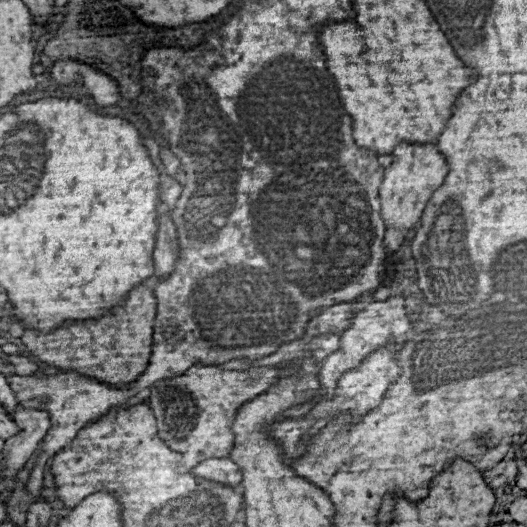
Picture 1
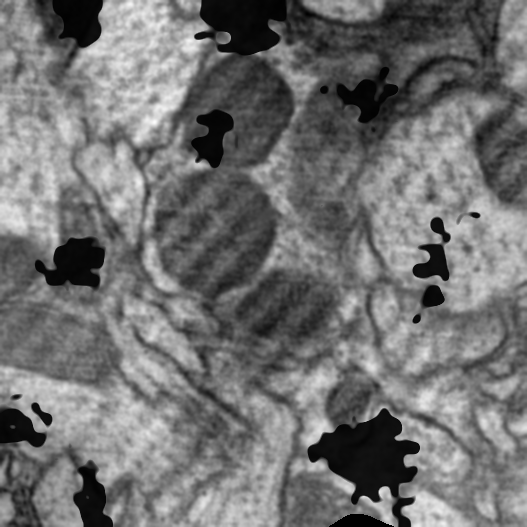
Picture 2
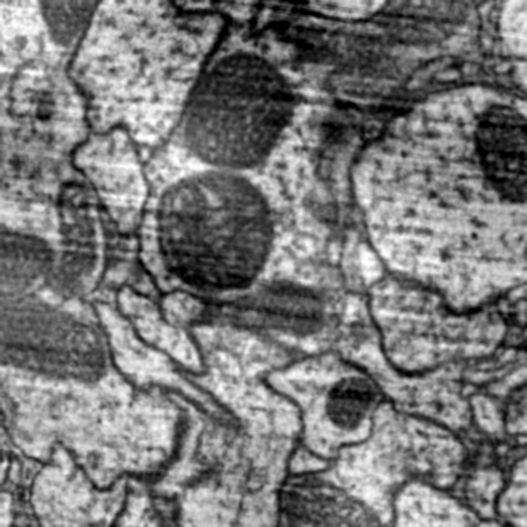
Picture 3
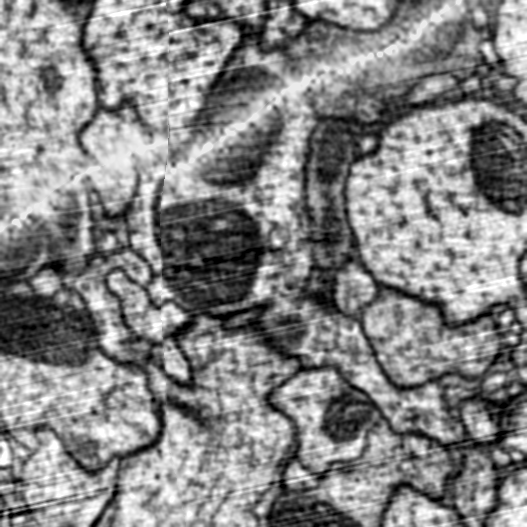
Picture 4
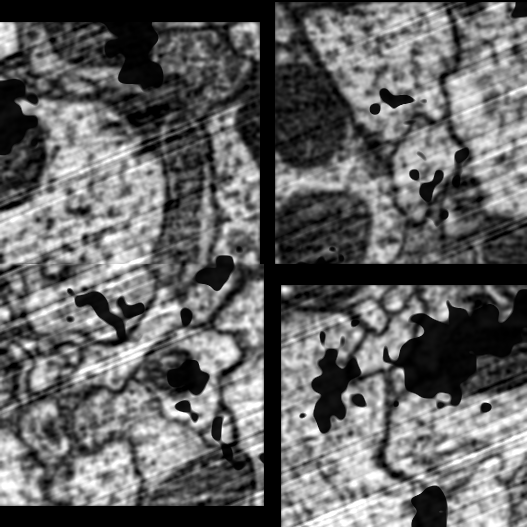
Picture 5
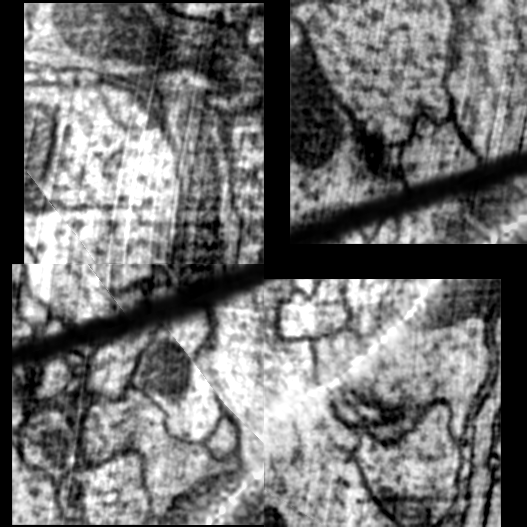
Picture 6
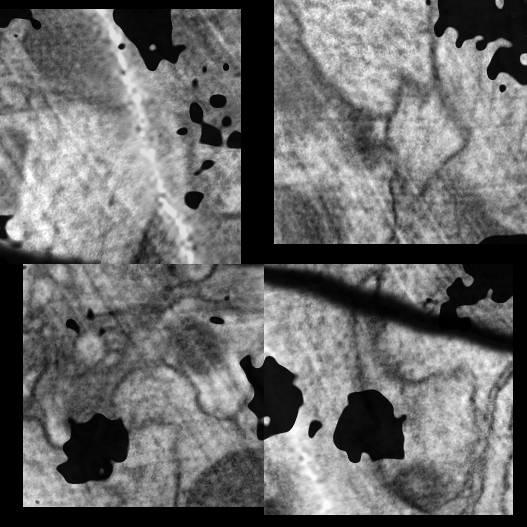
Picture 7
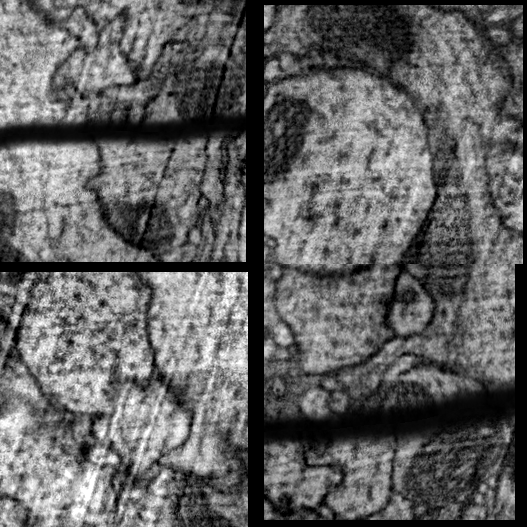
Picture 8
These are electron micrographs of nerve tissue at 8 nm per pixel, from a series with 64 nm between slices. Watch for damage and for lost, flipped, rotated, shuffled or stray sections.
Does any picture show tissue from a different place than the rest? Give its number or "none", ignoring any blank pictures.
none

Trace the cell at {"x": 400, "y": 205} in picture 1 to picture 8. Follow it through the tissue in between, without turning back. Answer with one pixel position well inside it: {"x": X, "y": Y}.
{"x": 147, "y": 422}

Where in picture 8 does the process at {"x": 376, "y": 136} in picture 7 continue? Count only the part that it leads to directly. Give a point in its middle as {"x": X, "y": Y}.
{"x": 101, "y": 425}

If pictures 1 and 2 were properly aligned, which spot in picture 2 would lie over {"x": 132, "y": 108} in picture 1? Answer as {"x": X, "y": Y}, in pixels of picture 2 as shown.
{"x": 394, "y": 108}

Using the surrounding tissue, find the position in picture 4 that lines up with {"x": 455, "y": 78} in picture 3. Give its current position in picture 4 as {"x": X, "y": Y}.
{"x": 448, "y": 97}

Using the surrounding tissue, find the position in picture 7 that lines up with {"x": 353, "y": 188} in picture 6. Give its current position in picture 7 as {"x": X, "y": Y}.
{"x": 338, "y": 160}

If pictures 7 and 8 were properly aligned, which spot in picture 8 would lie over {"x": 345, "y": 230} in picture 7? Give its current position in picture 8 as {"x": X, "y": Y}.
{"x": 67, "y": 526}

